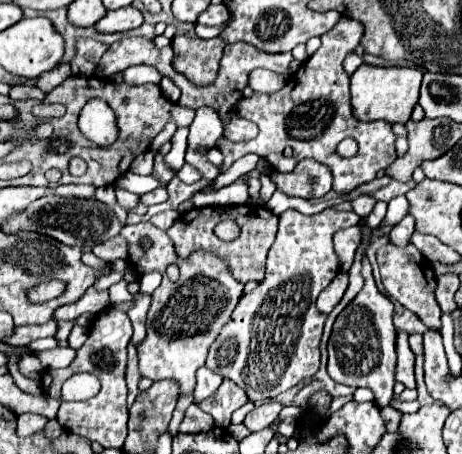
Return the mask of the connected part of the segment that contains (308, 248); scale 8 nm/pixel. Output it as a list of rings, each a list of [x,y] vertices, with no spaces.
[[[293,208],[285,210],[279,216],[279,232],[269,248],[267,256],[267,276],[251,294],[243,294],[229,324],[221,330],[213,346],[209,348],[207,368],[217,372],[223,378],[233,380],[239,388],[245,390],[251,402],[261,402],[267,398],[275,398],[277,394],[289,390],[299,384],[303,378],[313,376],[319,370],[319,340],[323,334],[323,324],[327,320],[325,314],[317,312],[315,300],[319,292],[337,276],[339,260],[333,252],[333,234],[343,228],[351,228],[359,222],[355,212],[337,212],[333,208],[325,208],[319,214],[301,214]]]

